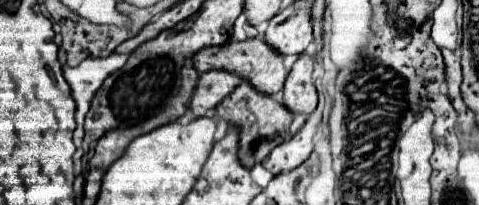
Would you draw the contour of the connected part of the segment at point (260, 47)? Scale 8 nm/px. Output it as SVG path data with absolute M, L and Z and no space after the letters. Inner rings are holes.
M247 39L247 41L231 41L227 45L221 47L205 47L199 53L195 53L193 57L193 67L199 73L205 71L229 71L235 73L237 77L245 79L251 83L251 87L263 95L277 95L283 89L283 83L287 79L287 71L283 67L283 57L279 53L275 53L273 49L267 47L267 43L259 41L259 39Z

